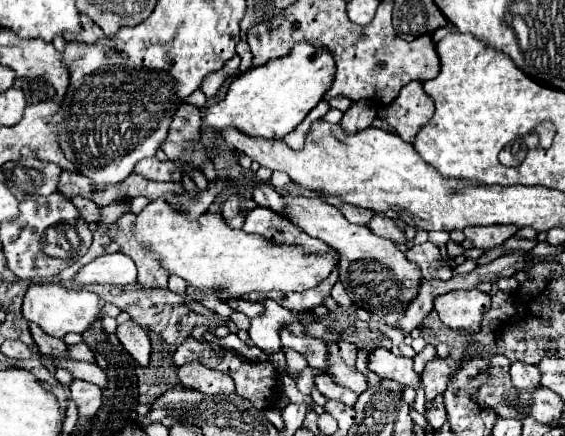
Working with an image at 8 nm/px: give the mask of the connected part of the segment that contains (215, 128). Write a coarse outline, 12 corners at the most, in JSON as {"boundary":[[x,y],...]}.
{"boundary":[[295,47],[235,77],[203,121],[283,139],[335,79],[329,49]]}

